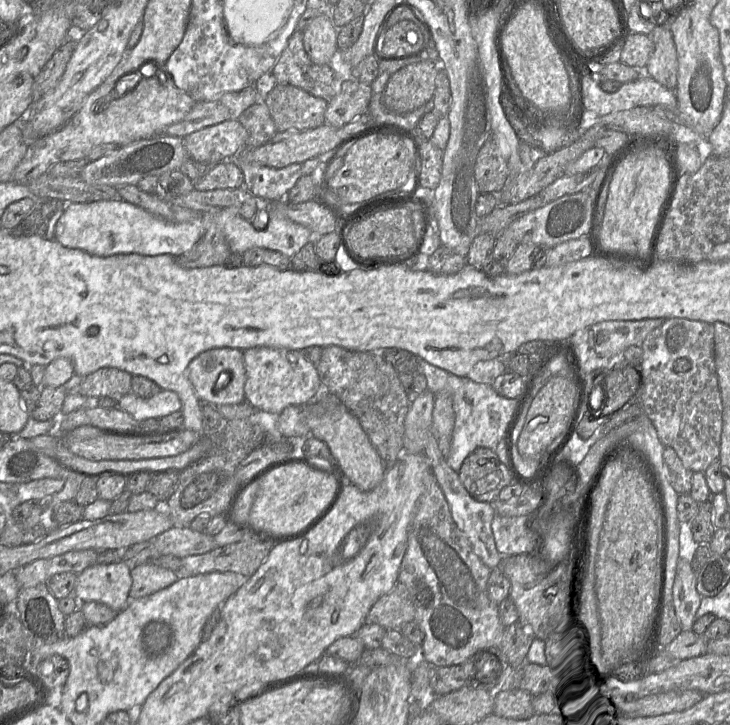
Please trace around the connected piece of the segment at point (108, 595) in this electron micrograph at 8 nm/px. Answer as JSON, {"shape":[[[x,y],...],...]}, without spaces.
{"shape":[[[129,562],[95,563],[77,574],[74,596],[79,603],[101,602],[120,612],[130,602],[131,586]]]}

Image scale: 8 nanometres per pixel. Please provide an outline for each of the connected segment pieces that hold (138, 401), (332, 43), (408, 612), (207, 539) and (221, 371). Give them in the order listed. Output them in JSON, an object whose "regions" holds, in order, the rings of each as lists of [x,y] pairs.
{"regions":[[[[161,390],[150,398],[141,398],[130,392],[118,398],[118,408],[136,420],[160,419],[181,410],[182,403],[176,392]]],[[[327,15],[315,17],[303,31],[304,47],[310,59],[329,65],[338,51],[337,35],[338,28]]],[[[397,582],[395,587],[383,595],[372,606],[366,623],[374,623],[387,630],[400,629],[405,623],[414,621],[415,609],[404,585]]],[[[189,525],[172,527],[152,540],[152,546],[162,555],[184,558],[204,554],[217,547],[214,536],[193,530]]],[[[222,347],[203,351],[189,363],[187,377],[203,404],[217,406],[245,401],[246,370],[242,350]]]]}

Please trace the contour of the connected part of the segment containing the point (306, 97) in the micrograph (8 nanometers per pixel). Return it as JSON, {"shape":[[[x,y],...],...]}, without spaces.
{"shape":[[[278,83],[264,101],[278,132],[311,129],[325,123],[327,102],[301,88]]]}

